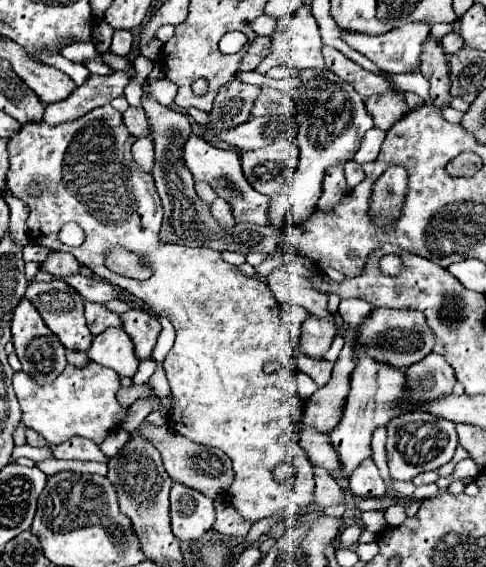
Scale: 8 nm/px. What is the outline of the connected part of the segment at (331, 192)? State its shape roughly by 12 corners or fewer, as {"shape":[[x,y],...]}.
{"shape":[[330,167],[316,209],[328,211],[346,195],[344,169]]}

